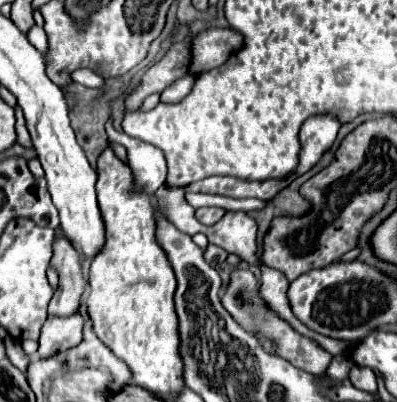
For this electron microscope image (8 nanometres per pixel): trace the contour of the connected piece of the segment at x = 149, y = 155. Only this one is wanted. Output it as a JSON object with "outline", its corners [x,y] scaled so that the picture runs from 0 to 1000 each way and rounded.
{"outline":[[[277,291],[264,308],[272,348],[317,368],[322,408],[338,423],[348,468],[363,468],[383,488],[418,453],[418,393],[383,358],[363,358],[358,348],[317,338],[312,328],[292,328],[282,308]]]}

